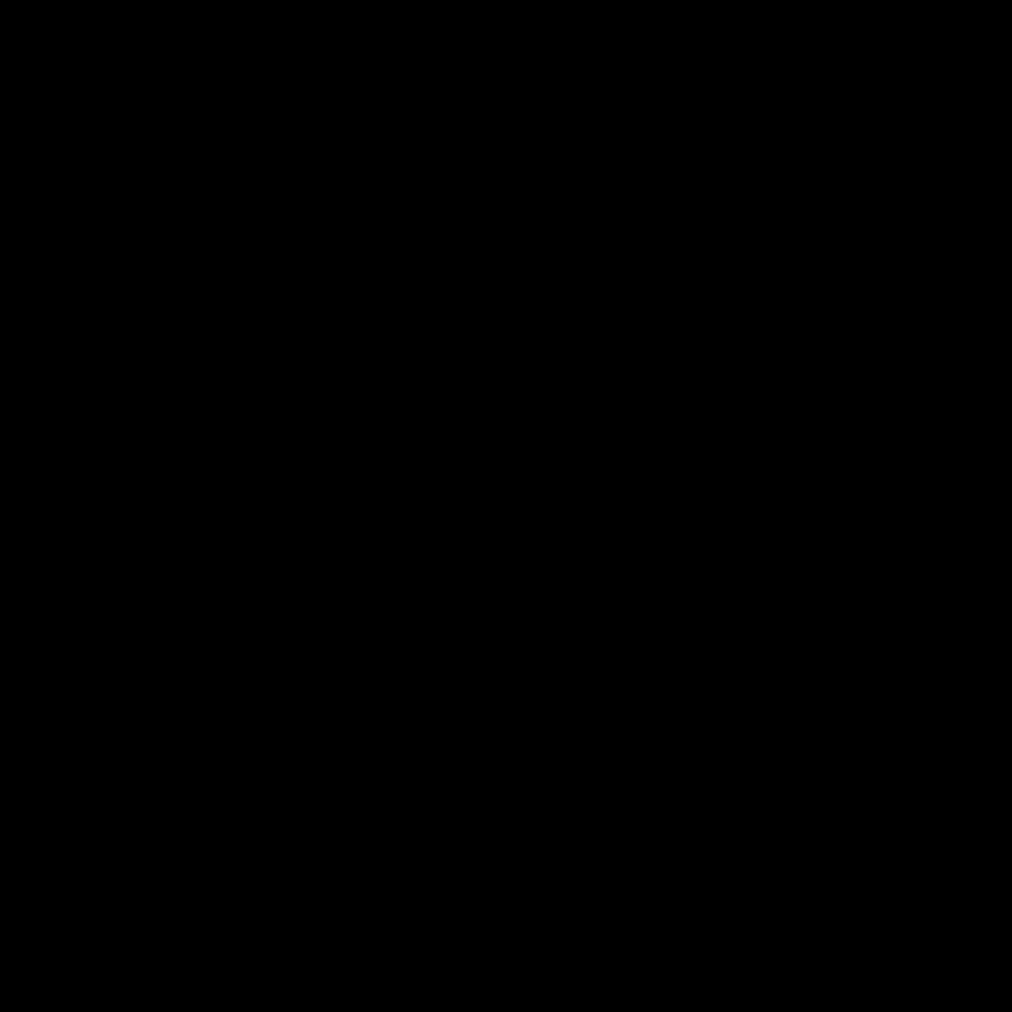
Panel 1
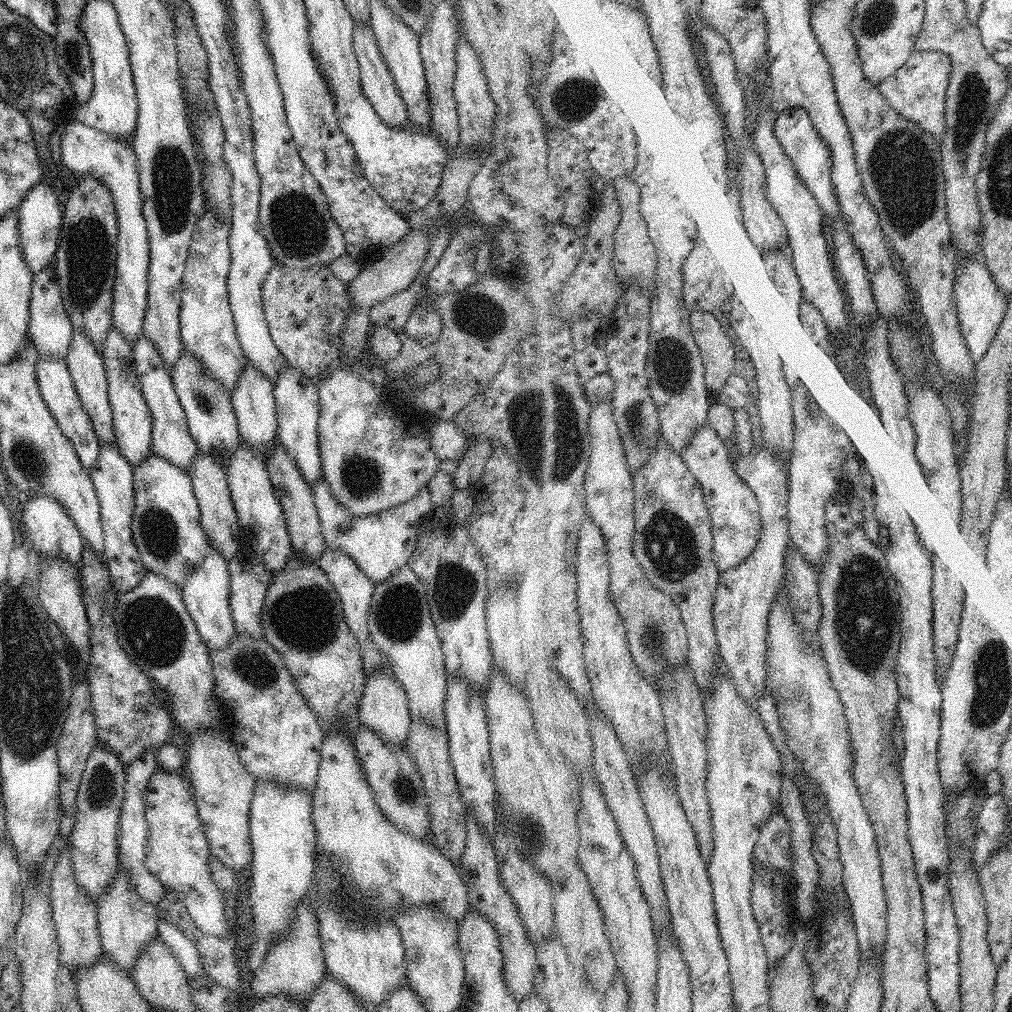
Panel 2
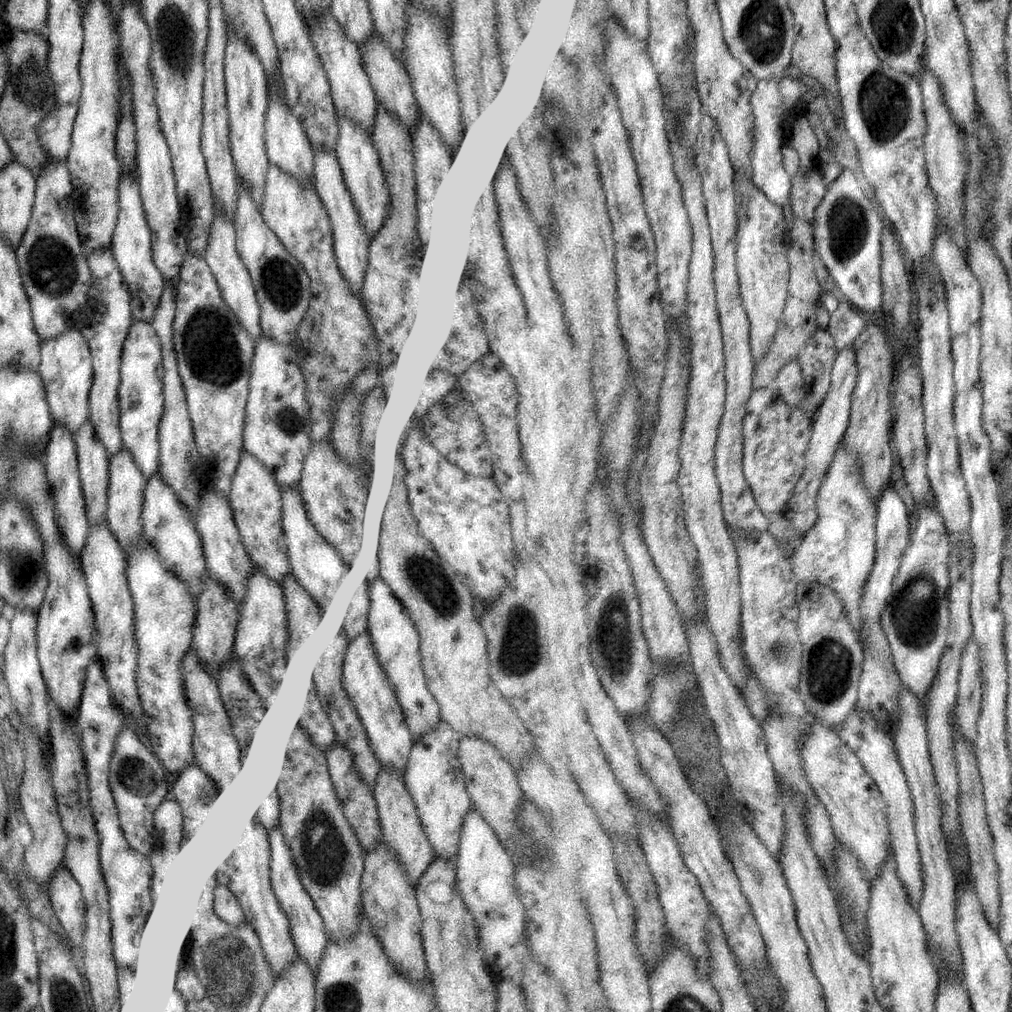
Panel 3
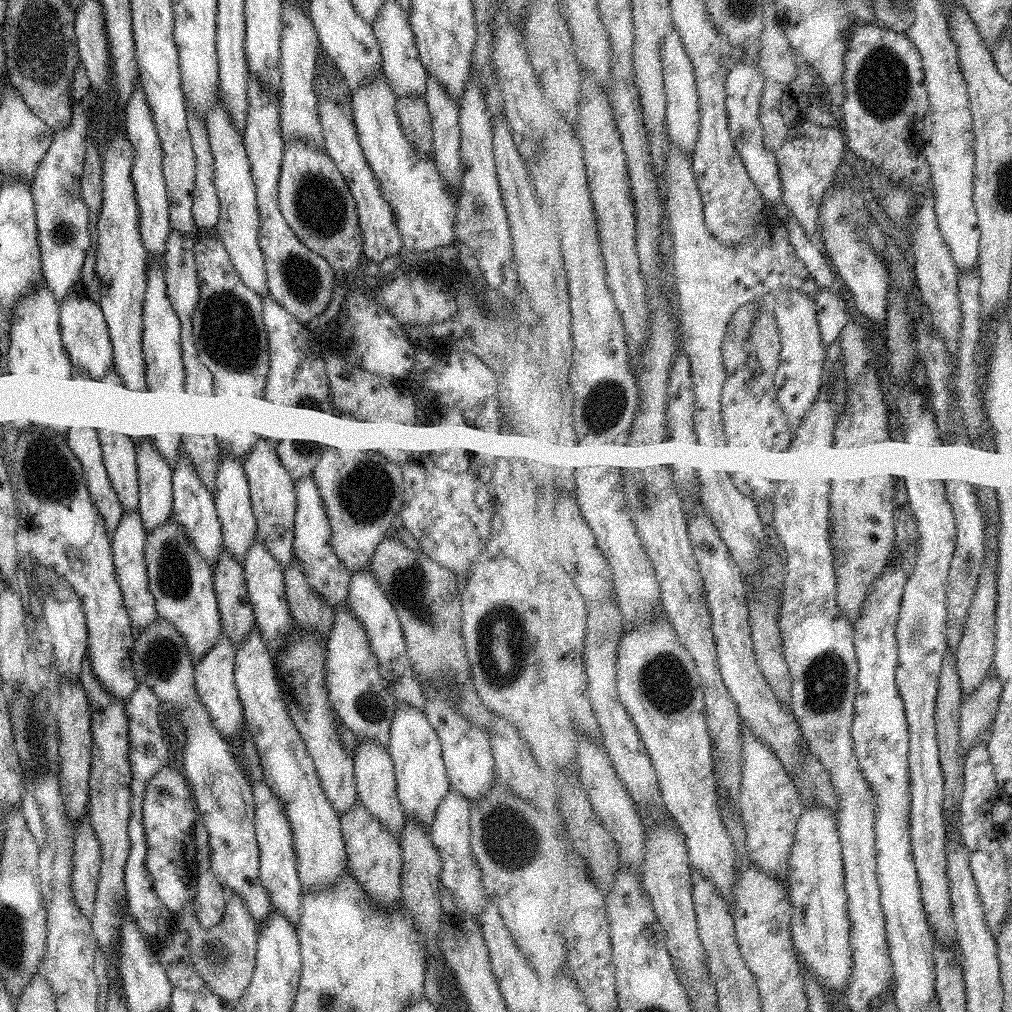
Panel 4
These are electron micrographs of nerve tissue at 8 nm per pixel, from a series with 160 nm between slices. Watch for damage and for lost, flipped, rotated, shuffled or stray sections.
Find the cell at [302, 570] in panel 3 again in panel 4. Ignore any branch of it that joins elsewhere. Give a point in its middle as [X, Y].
[327, 575]

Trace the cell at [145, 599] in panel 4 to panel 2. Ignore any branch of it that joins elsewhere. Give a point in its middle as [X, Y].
[111, 477]

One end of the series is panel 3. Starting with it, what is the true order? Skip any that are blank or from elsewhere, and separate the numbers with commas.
3, 4, 2

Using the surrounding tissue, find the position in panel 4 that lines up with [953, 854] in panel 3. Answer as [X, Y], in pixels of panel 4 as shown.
[929, 849]

